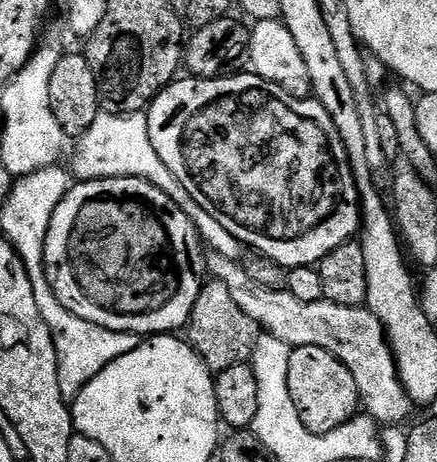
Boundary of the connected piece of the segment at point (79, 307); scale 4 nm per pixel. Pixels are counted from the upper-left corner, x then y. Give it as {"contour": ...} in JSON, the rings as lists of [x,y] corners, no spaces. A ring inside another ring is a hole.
{"contour":[[[105,177],[102,180],[83,181],[75,184],[66,192],[60,207],[56,207],[56,211],[52,215],[52,223],[46,232],[42,265],[46,268],[46,278],[56,299],[60,299],[60,303],[64,307],[68,307],[68,311],[72,311],[72,315],[76,315],[80,319],[88,319],[88,323],[96,323],[108,331],[139,335],[170,335],[175,331],[185,330],[190,323],[192,307],[204,284],[203,278],[200,279],[198,276],[201,273],[205,274],[208,269],[208,253],[195,223],[159,187],[145,181],[144,178]]]}

